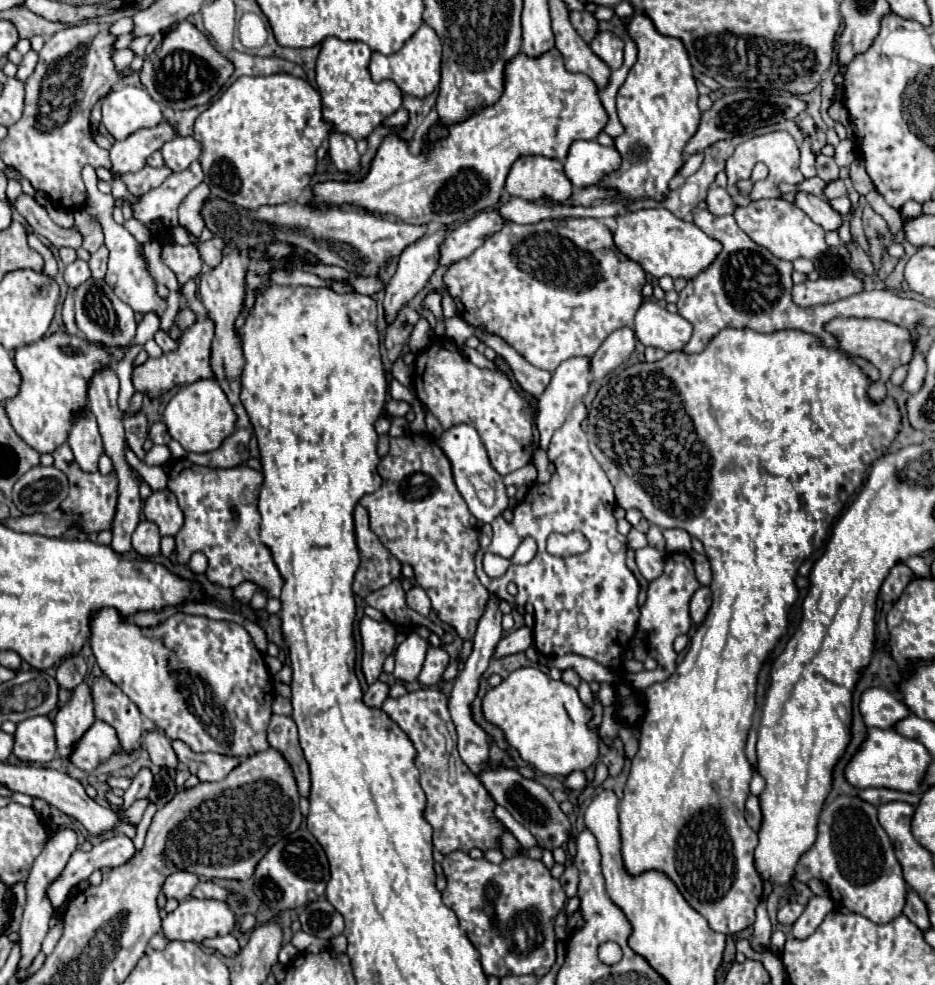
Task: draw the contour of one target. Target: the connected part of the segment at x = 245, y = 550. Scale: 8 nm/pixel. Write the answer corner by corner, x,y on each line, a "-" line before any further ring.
187,458
175,460
169,468
169,490
177,496
179,508
185,514
185,524
177,532
177,560
187,564
191,554
201,552
207,556
207,580
223,588
233,588
243,582
253,582
265,590
267,598
281,594
283,580
273,564
271,552
259,542
259,512
257,496
263,474
249,466
243,468
205,468
191,464

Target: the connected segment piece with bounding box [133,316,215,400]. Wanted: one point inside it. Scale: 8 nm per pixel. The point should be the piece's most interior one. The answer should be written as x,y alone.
191,361

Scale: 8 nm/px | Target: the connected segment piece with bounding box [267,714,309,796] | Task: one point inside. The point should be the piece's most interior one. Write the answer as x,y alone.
282,733

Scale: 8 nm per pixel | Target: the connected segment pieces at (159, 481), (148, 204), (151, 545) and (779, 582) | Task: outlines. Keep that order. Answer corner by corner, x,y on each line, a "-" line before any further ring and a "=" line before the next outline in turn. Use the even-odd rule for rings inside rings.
125,444
125,456
127,456
127,462
143,476
143,480
155,490
155,492
161,492
167,488
167,474
161,466
147,466
145,462
141,462
133,452
131,448
=
193,162
187,170
169,176
159,188
139,196
137,204
131,204
133,216
147,224
155,218
161,218
167,228
175,228
177,222
177,208
183,198
203,182
203,170
199,162
=
141,520
133,532
133,550
141,558
153,558
159,554
159,540
161,536
157,526
149,520
=
725,328
719,332
703,352
685,354
685,352
669,352
659,362
639,362
625,368
619,376
611,376
611,380
599,388
597,396
591,402
587,416
587,438
591,454
597,458
607,478
615,486
617,506
629,510
639,508
647,522
657,524
659,528
681,528
687,530
693,538
699,538
705,546
705,554
711,562
711,592
713,604
691,638
691,646
683,662
677,670
659,684
653,684
645,690
645,718
641,722
641,738
639,750
633,756
629,780
625,786
625,796
619,806
619,822
621,822
621,854
627,874
639,876
649,870
663,872
683,894
691,908
695,908
715,932
735,936
753,926
755,908
763,896
763,880
753,864
753,850
757,848
757,832
749,828
743,818
745,800
749,796
751,782
751,764
745,756
745,742
751,730
753,712
755,712
755,688
757,674
765,660
765,656
775,648
779,636
787,630
787,610
789,604
797,598
795,576
803,560
813,552
815,536
827,536
831,524
835,524
835,516
843,512
845,502
849,502
851,494
863,484
869,466
883,454
887,454
893,438
901,426
901,414
895,406
893,398
885,398
881,404
873,404
867,398
869,378
837,348
825,348
815,336
799,332
799,330
781,330
773,334
761,334
749,328
-
599,422
605,422
597,428

